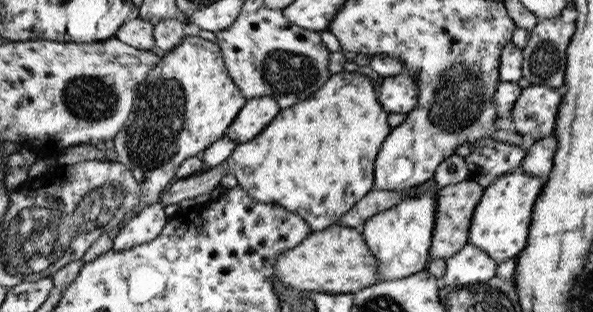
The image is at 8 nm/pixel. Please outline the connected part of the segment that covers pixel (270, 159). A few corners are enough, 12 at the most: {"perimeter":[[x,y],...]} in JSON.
{"perimeter":[[343,69],[157,203],[233,175],[327,230],[373,189],[392,129]]}

